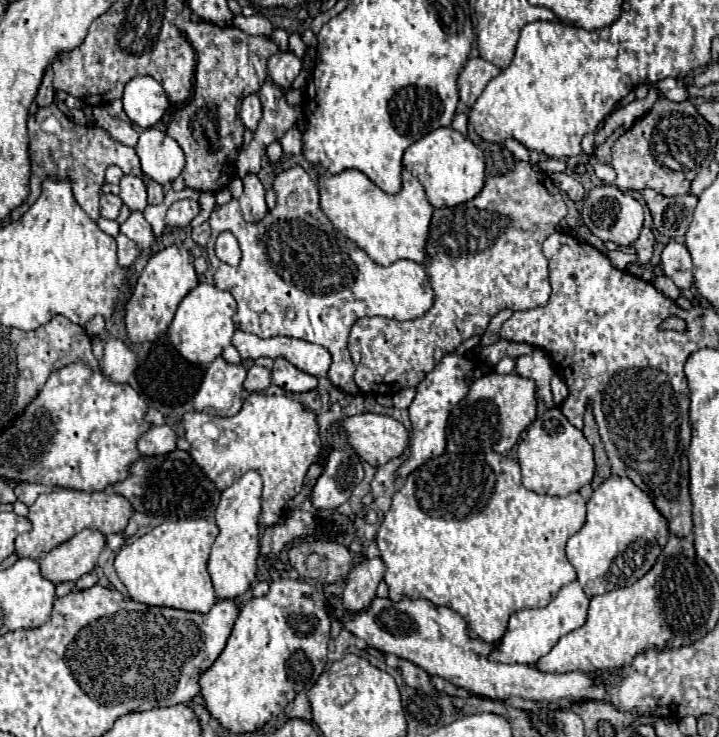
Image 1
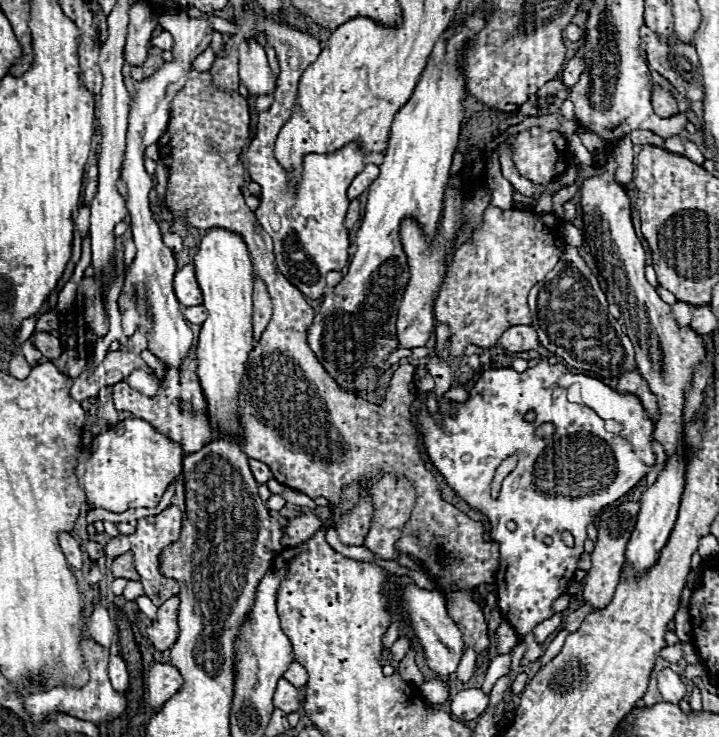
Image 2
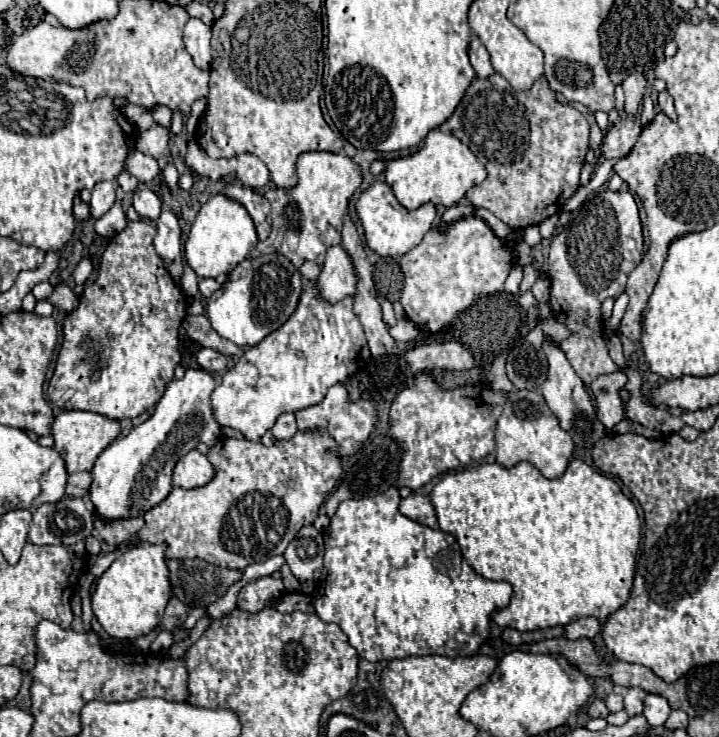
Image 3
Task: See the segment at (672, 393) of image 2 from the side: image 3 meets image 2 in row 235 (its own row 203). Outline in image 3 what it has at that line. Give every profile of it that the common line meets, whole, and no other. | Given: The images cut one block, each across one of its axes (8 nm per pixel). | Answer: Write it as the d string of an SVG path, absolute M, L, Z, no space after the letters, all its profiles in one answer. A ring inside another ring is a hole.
M600 192L586 200L574 214L562 234L550 242L548 274L550 274L550 308L554 318L570 330L570 336L556 346L566 354L568 362L590 386L598 376L618 370L608 354L604 340L600 306L606 298L616 298L624 292L628 274L642 260L642 226L638 218L638 206L630 192Z

